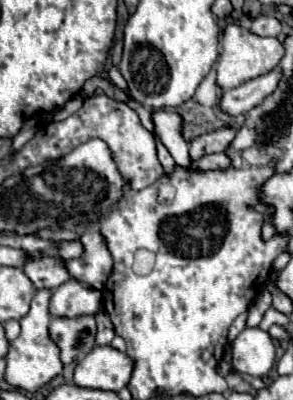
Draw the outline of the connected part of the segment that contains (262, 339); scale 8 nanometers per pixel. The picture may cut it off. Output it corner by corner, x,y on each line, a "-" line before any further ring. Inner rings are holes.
259,327
243,329
233,341
233,367
241,375
265,377
275,363
275,345

